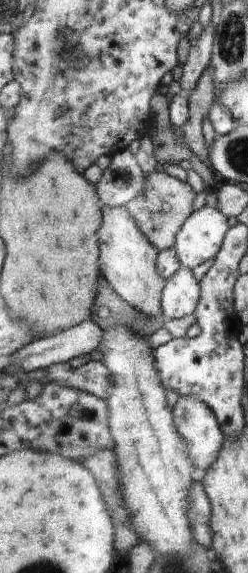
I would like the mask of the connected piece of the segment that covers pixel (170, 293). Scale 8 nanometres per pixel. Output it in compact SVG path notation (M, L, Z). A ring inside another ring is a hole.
M183 266L174 278L167 281L163 295L163 312L168 320L184 319L198 311L201 299L201 283L192 269Z

